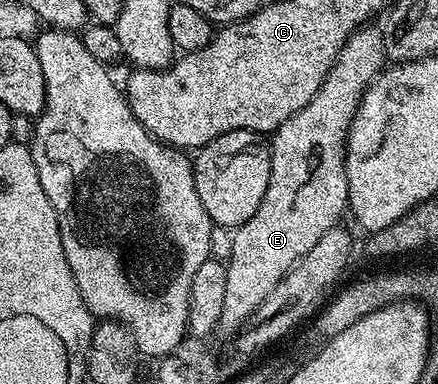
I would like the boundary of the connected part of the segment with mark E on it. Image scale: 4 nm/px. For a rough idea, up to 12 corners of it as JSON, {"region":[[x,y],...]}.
{"region":[[358,25],[272,131],[271,180],[232,231],[219,325],[256,313],[346,217],[345,140],[387,64]]}

